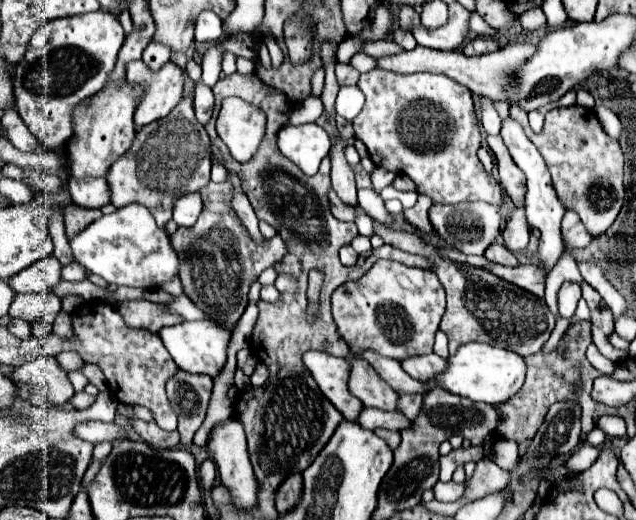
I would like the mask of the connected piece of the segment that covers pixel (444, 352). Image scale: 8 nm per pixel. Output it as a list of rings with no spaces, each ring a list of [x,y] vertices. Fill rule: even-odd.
[[[437,332],[435,334],[435,352],[441,356],[441,358],[447,358],[449,356],[449,350],[447,350],[447,342],[449,342],[449,338],[445,336],[445,332]]]

